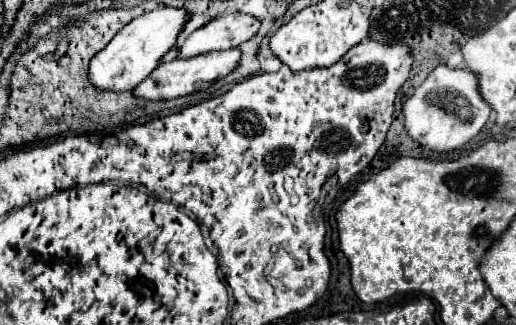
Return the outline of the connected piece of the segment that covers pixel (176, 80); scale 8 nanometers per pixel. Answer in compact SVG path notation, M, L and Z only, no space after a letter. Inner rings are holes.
M226 49L226 51L212 51L206 55L196 55L190 59L174 59L170 63L158 65L148 77L146 81L142 81L132 95L138 99L146 99L146 101L168 101L168 99L176 99L176 97L184 97L190 95L194 91L206 89L210 83L214 83L216 79L226 77L238 63L240 57L240 49Z

